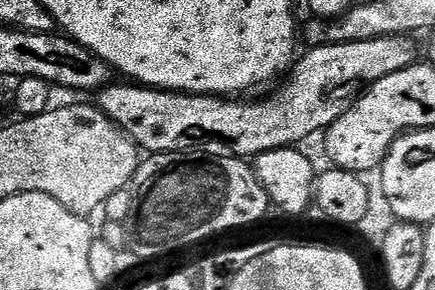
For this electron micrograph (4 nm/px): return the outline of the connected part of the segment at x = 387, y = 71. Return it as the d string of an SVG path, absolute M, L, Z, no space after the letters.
M399 34L398 36L390 36L389 38L379 38L378 40L358 40L357 42L330 42L327 46L313 46L307 52L308 55L301 57L299 61L293 65L290 73L287 75L284 87L277 94L272 94L269 98L264 98L261 102L244 102L248 100L237 100L232 96L213 96L211 94L177 94L171 90L154 90L151 86L141 86L139 84L124 84L128 86L116 86L117 84L109 84L99 91L98 105L102 113L113 122L122 134L128 135L141 151L151 152L152 154L167 154L169 150L197 150L199 154L209 154L210 156L222 156L223 158L242 158L245 160L254 160L262 152L270 152L277 150L283 146L295 147L300 144L303 138L308 138L311 134L319 135L321 132L327 131L328 127L334 124L334 120L338 120L346 112L350 112L352 105L360 99L360 95L365 90L370 90L372 85L378 80L382 80L386 76L390 76L394 72L402 72L406 68L417 65L416 58L416 42L417 39L412 36Z

